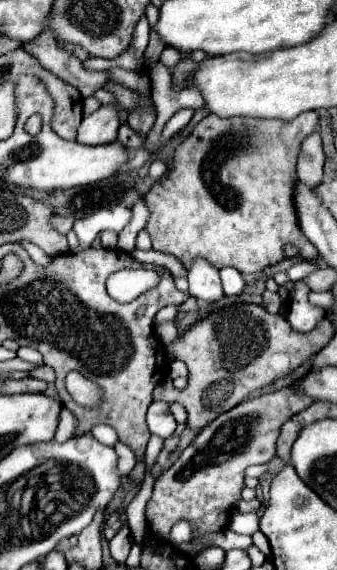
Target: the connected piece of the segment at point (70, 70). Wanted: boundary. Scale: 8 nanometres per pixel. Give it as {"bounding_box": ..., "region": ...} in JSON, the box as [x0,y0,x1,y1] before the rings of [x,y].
{"bounding_box":[24,32,114,98],"region":[[[42,32],[36,40],[28,42],[24,48],[32,56],[36,56],[46,70],[54,72],[66,84],[72,84],[82,94],[82,98],[90,98],[94,96],[96,90],[104,88],[104,84],[114,82],[108,72],[86,70],[76,56],[56,46],[52,32]]]}

